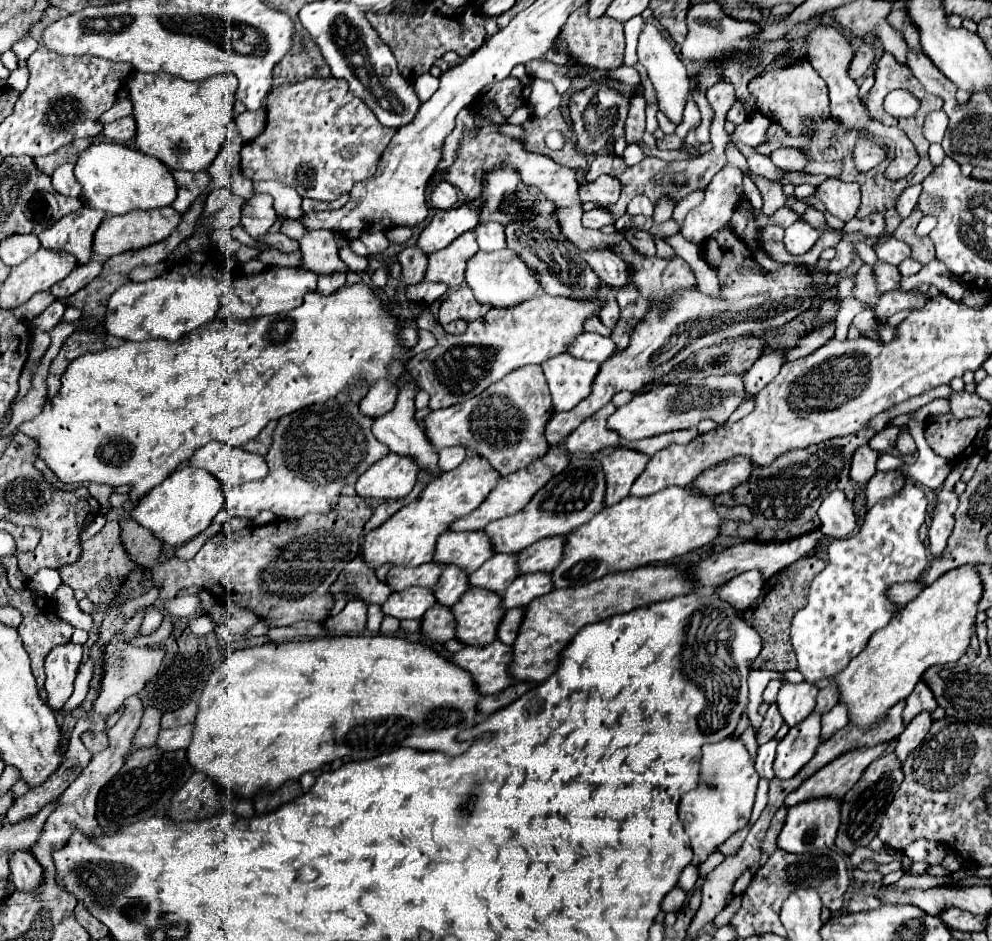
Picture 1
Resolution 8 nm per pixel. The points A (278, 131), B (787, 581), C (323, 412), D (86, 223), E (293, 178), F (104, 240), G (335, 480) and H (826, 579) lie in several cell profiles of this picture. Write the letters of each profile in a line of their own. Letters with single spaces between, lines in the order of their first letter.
A E
B
C G
D
F
H

